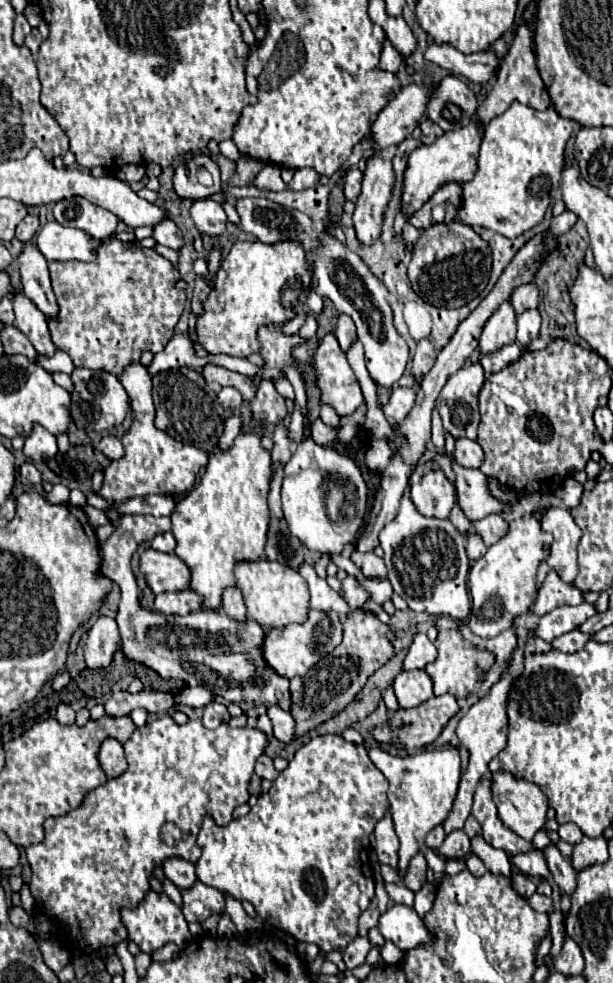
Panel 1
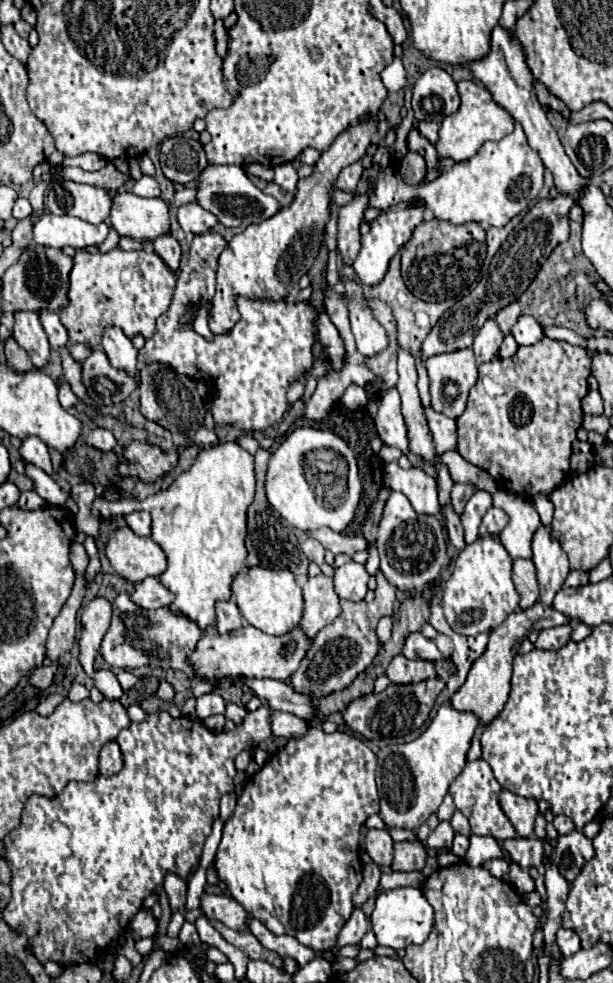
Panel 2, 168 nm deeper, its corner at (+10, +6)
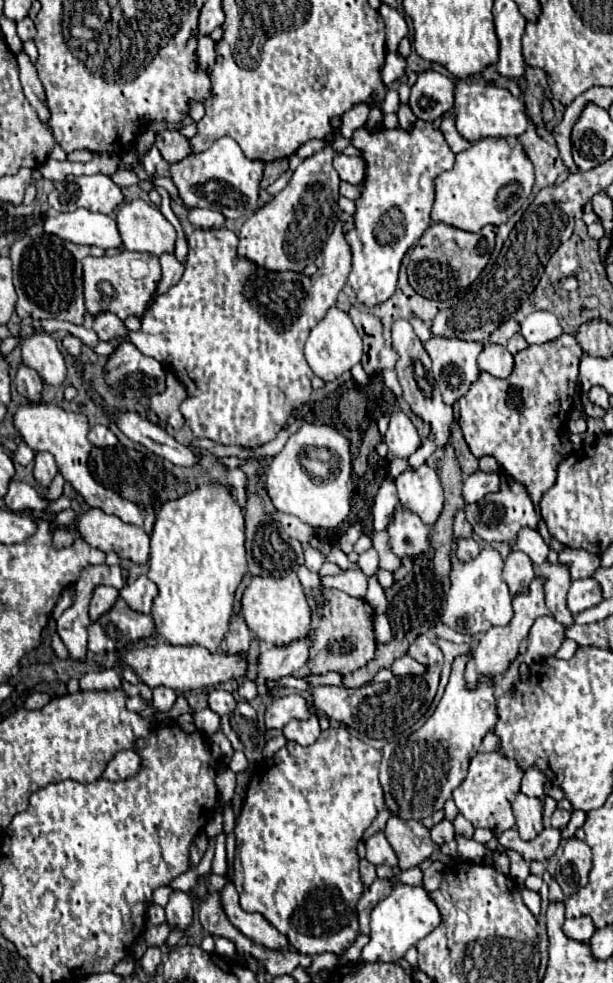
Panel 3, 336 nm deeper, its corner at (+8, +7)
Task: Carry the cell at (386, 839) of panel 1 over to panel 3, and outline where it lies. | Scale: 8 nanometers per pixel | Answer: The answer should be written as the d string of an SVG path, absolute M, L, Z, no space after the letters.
M377 831L373 837L369 837L365 847L367 847L367 861L369 863L397 867L397 855L391 849L391 845L389 845L389 841L387 841L383 831Z

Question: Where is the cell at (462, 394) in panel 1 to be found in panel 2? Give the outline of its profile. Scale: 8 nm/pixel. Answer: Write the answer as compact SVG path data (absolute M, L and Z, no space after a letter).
M463 348L457 352L445 352L437 356L429 356L425 360L427 372L429 372L429 382L431 382L431 406L435 412L441 412L449 418L459 418L465 410L467 394L477 382L477 364L473 356L473 348Z

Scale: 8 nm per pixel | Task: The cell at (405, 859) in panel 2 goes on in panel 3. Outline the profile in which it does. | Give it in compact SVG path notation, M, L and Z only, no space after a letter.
M391 815L385 827L385 835L393 851L397 853L397 859L399 859L397 867L401 871L421 865L435 851L435 843L429 837L429 829L413 819L403 821Z

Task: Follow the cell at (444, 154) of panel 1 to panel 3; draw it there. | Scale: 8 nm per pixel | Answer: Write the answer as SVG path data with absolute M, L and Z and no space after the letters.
M451 75L455 83L455 127L469 143L481 137L519 137L529 125L529 117L523 113L523 103L507 89L499 89L477 79L459 79Z

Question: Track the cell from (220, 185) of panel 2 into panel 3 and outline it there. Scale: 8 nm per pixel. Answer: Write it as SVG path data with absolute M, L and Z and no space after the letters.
M223 137L217 139L207 151L187 157L183 163L175 163L175 167L171 167L171 179L175 181L187 207L205 207L223 213L227 219L239 219L261 209L259 181L263 177L263 167L263 161L247 159L237 141Z

